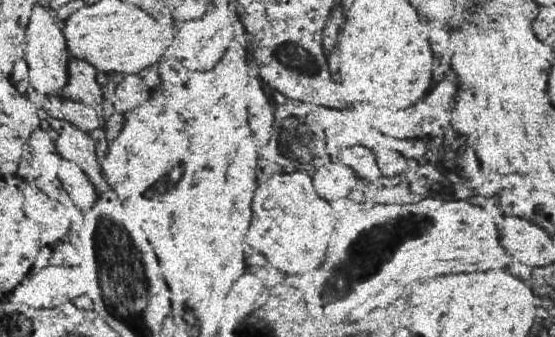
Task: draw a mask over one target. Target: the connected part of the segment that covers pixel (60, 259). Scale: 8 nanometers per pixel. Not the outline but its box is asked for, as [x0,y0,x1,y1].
[51,241,81,265]

